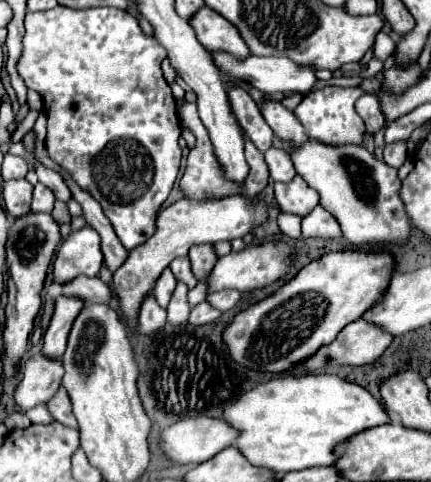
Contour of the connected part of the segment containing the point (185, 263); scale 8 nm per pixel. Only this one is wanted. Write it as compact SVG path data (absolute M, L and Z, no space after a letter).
M179 257L179 259L171 261L169 269L173 271L175 279L181 281L181 283L185 283L189 289L193 289L193 287L197 285L197 279L195 279L193 273L191 273L191 265L189 265L189 259L187 259L187 257Z

